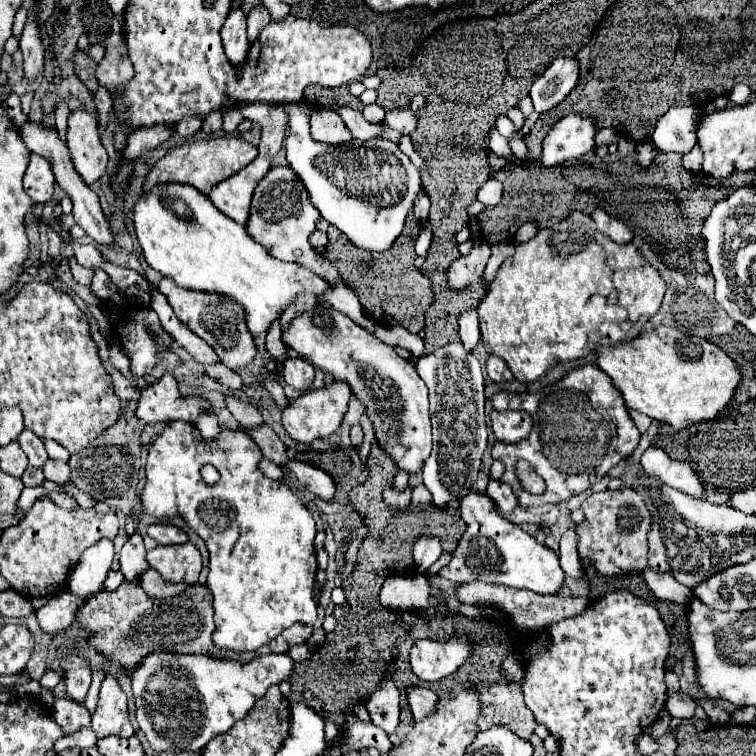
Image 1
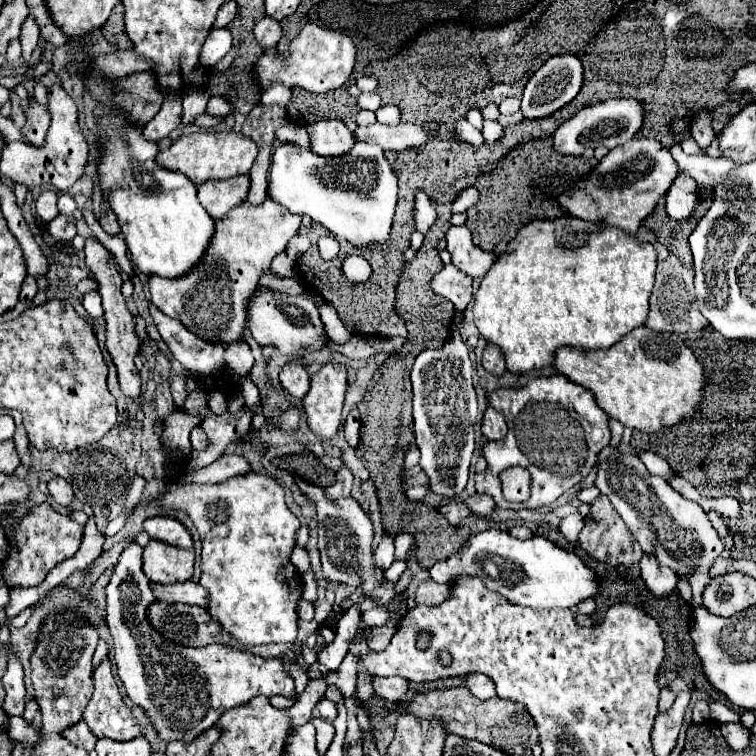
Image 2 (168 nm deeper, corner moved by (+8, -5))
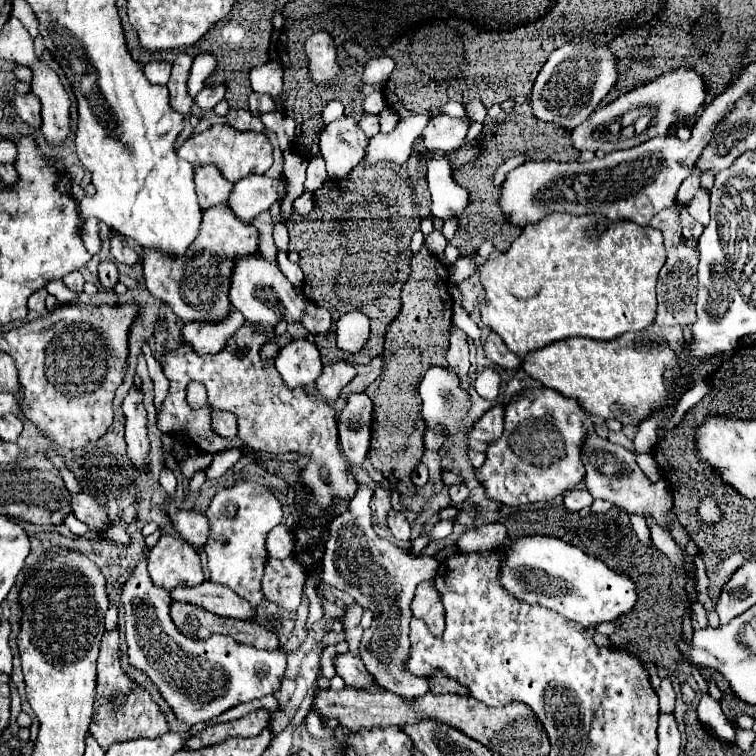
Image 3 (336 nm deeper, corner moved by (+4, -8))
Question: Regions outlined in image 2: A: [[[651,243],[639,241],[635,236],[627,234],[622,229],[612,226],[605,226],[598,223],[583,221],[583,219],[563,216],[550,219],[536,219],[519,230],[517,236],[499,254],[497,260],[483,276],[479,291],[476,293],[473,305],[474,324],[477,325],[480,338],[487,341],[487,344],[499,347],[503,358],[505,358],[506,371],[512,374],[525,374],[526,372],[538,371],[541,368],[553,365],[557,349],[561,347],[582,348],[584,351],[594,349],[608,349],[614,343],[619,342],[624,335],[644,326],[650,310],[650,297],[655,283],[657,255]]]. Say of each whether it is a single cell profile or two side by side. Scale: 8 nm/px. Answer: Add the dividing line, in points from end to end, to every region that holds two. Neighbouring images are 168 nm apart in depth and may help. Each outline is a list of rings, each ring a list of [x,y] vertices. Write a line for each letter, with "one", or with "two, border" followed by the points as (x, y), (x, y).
A: one

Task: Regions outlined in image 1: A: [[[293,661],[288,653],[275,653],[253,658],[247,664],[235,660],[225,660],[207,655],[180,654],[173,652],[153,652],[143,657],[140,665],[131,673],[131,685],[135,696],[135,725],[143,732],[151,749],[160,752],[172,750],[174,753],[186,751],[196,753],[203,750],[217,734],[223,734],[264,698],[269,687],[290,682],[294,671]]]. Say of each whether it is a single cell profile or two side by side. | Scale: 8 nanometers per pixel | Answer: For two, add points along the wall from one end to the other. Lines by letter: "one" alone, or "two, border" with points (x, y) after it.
A: one

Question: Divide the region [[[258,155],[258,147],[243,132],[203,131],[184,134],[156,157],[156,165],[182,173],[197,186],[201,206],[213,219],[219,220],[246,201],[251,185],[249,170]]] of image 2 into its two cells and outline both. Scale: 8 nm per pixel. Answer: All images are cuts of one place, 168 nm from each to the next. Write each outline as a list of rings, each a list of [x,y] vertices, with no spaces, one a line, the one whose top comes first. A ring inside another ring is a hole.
[[[203,131],[184,134],[156,157],[156,165],[163,169],[182,173],[194,186],[211,180],[225,180],[248,174],[258,155],[258,147],[243,132]]]
[[[249,174],[225,180],[211,180],[197,186],[198,199],[205,211],[213,219],[219,220],[246,201],[250,185]]]

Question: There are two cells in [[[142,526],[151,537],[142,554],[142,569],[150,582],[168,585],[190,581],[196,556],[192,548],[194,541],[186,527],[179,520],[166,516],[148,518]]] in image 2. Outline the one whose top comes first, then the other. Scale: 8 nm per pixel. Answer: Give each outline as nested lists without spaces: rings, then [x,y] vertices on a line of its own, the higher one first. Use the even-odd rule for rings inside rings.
[[[156,516],[146,519],[142,526],[143,531],[154,541],[161,541],[181,549],[192,549],[194,545],[190,532],[174,518]]]
[[[151,539],[142,554],[142,569],[152,583],[190,581],[194,574],[194,549],[181,549]]]

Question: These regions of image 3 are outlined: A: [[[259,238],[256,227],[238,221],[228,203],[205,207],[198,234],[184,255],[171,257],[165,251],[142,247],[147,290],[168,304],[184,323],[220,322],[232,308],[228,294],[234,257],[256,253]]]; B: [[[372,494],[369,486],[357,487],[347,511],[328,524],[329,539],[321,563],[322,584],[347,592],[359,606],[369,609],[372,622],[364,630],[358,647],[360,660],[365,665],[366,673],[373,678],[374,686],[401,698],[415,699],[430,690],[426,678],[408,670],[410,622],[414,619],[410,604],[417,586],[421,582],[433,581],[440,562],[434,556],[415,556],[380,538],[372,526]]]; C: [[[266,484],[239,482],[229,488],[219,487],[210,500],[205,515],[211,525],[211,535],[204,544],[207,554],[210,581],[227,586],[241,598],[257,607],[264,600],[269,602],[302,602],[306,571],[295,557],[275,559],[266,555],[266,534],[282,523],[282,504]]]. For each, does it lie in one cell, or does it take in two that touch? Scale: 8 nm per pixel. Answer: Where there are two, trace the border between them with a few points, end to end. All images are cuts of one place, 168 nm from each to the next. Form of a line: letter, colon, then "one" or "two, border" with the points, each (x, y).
A: one
B: one
C: two, border (268, 557), (264, 561), (264, 568), (260, 579), (260, 588), (265, 599)

